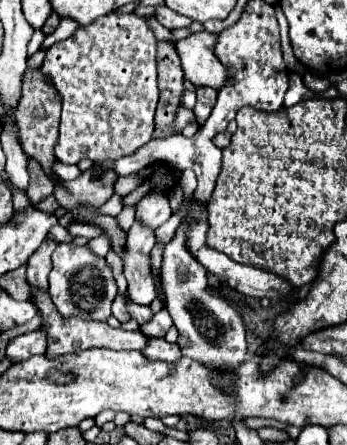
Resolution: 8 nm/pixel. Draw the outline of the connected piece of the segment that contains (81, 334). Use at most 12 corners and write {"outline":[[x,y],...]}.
{"outline":[[30,288],[42,316],[46,356],[88,348],[142,350],[136,330],[66,318],[46,290]]}

